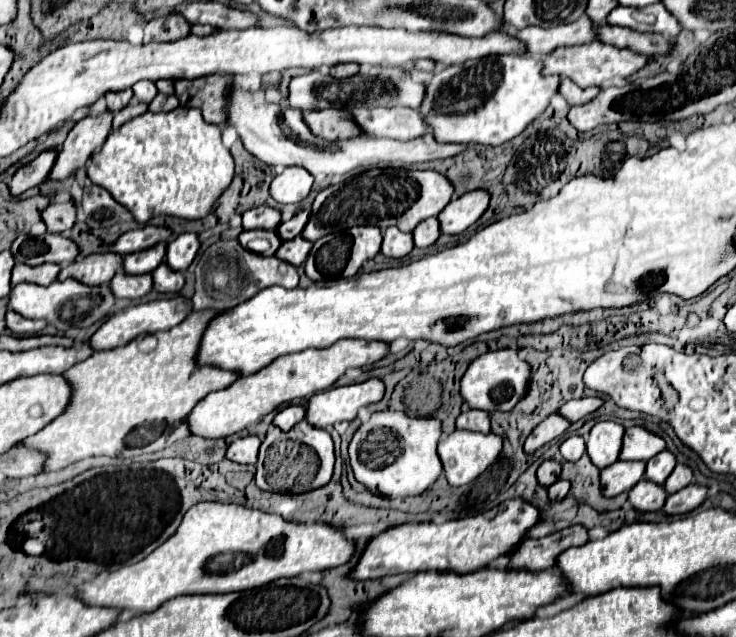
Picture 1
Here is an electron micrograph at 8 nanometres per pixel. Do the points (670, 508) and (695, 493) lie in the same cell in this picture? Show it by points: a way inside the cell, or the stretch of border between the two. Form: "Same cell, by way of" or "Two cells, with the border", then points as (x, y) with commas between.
Same cell, by way of (687, 505)

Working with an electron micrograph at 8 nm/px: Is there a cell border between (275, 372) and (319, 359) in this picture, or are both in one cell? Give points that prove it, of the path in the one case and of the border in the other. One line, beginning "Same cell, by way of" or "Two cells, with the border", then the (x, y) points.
Same cell, by way of (288, 361)

